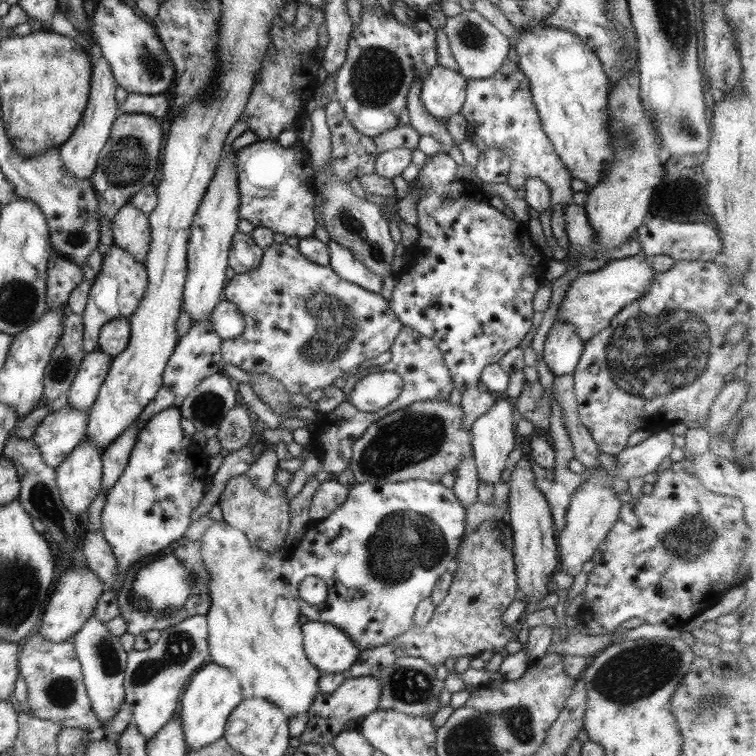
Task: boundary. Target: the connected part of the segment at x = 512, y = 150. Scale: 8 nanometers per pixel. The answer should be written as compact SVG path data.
M506 58L493 76L484 79L467 79L465 102L459 109L459 114L465 118L465 138L475 144L479 154L483 150L495 148L495 150L501 149L510 158L506 183L513 190L523 188L522 184L527 178L542 180L543 184L549 187L548 207L538 216L538 219L545 241L552 250L553 260L561 263L567 253L555 244L549 220L556 204L571 203L573 192L569 184L572 178L542 131L540 118L532 101L529 81L519 70L518 65L513 65Z

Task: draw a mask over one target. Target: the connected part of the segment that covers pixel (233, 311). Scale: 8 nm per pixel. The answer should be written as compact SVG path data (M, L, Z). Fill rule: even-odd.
M224 297L217 303L210 314L209 321L214 333L226 341L239 336L244 330L244 319L238 308Z

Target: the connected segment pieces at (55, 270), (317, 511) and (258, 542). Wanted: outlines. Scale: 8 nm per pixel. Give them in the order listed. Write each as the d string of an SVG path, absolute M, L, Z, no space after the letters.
M60 254L49 257L46 266L46 308L66 306L70 292L82 281L82 269Z
M336 480L323 481L313 494L308 516L310 522L319 521L331 514L337 507L341 506L347 499L348 490Z
M244 474L232 476L226 480L216 504L221 509L222 520L231 528L243 531L255 548L267 553L283 548L283 538L289 526L289 501L285 498L285 488L281 489L273 483L265 491L261 491L253 487Z

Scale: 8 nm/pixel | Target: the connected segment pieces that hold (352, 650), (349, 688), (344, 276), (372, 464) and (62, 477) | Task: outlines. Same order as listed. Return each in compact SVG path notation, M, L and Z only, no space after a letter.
M326 622L301 625L302 647L307 660L323 674L344 674L360 653L351 639Z
M375 677L345 679L335 692L331 694L320 692L310 704L304 730L297 736L300 744L331 744L333 737L344 730L347 722L351 722L355 718L363 718L377 710L380 696L381 685Z
M330 239L328 246L328 265L332 271L345 282L363 287L365 290L379 293L381 290L381 278L367 270L361 262L355 260L347 248Z
M413 402L405 408L399 408L383 416L380 420L367 426L367 430L355 439L351 445L351 456L348 466L352 470L357 483L386 483L411 479L421 479L427 482L438 482L447 474L453 473L457 465L468 456L472 456L470 434L461 428L462 408L447 402Z
M85 439L54 469L61 503L73 516L83 514L100 492L102 452Z

